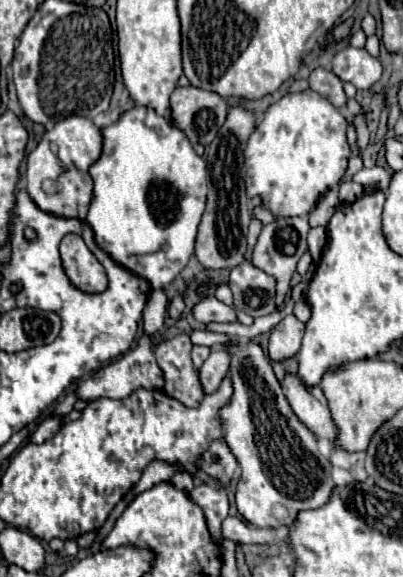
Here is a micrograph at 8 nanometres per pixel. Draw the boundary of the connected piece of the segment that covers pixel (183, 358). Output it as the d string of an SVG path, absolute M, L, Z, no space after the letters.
M180 334L172 340L160 342L154 348L156 362L166 378L164 392L180 402L202 402L204 390L200 386L198 370L190 360L192 342L188 334Z

